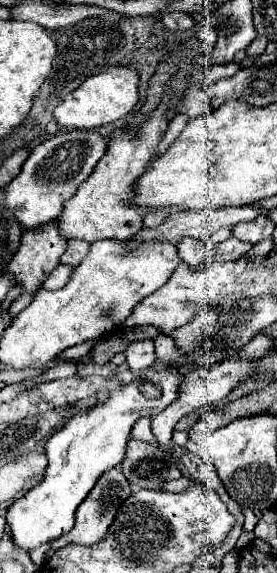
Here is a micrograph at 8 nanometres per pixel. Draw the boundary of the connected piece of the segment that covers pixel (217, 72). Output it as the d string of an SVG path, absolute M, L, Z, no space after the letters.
M230 62L222 65L213 65L211 67L213 80L216 81L221 78L234 76L242 68L242 65L239 66L239 64L237 62Z

